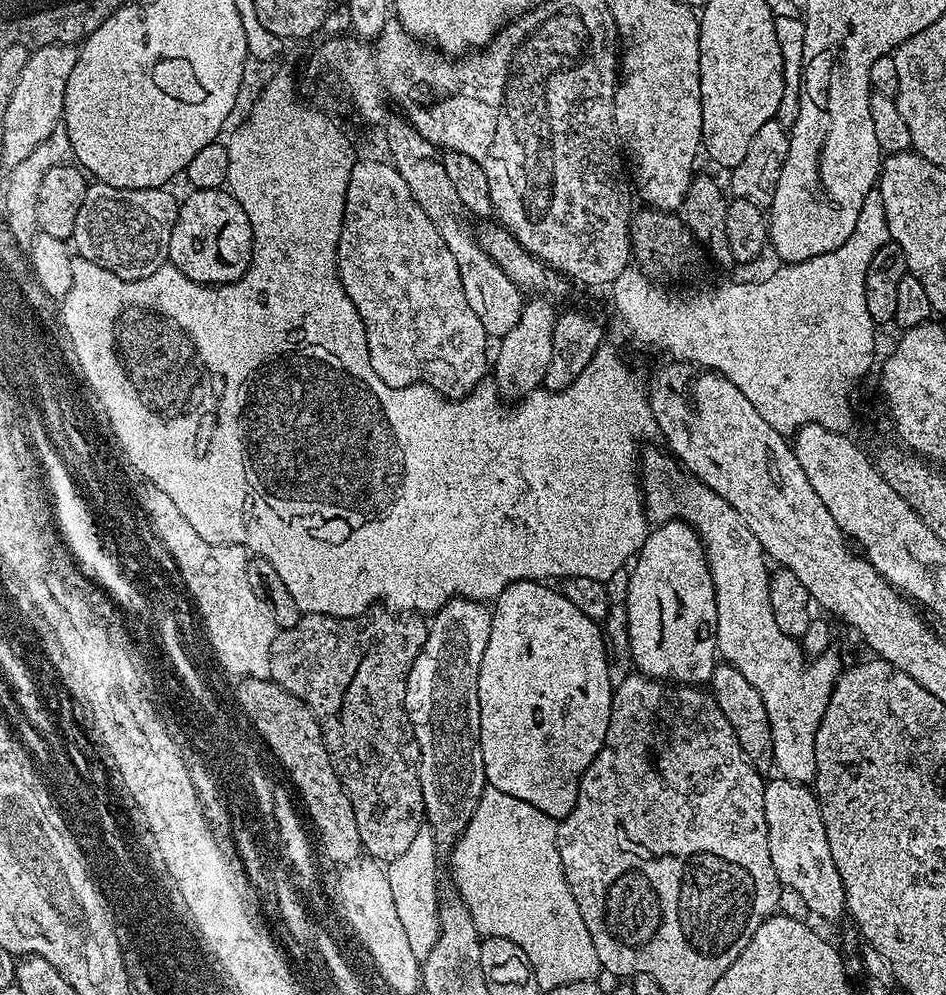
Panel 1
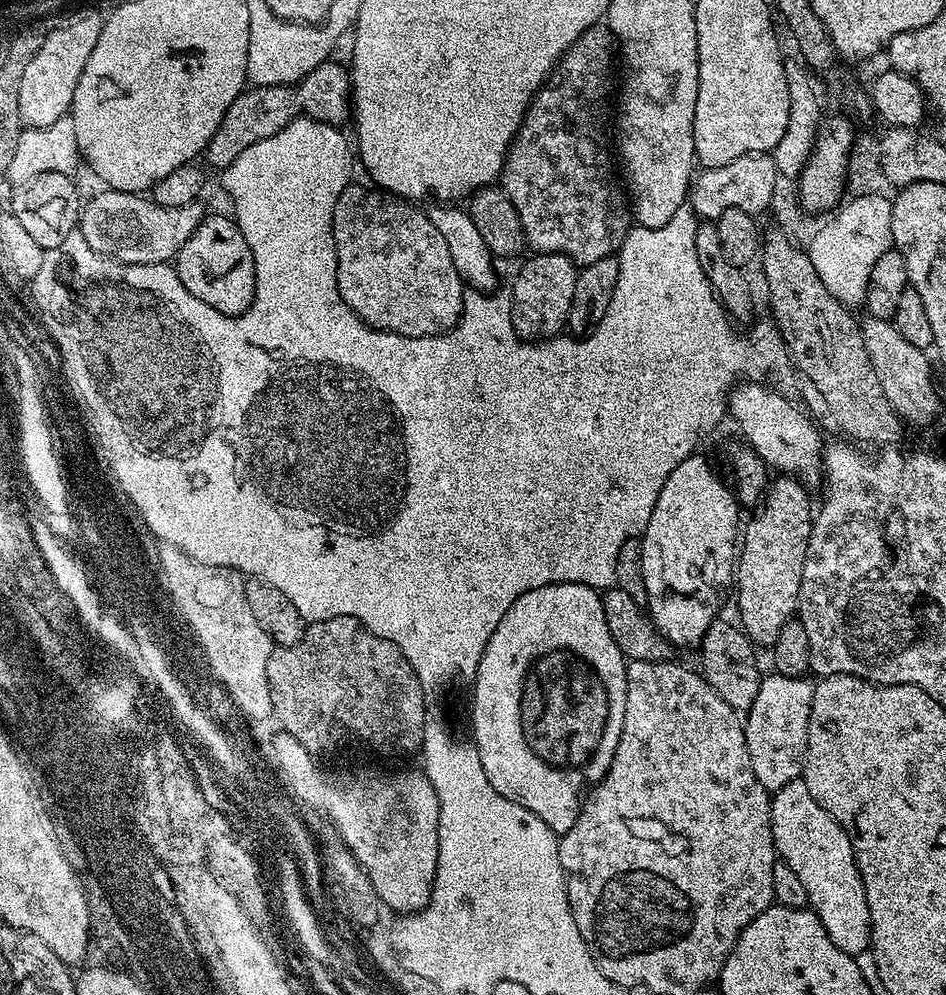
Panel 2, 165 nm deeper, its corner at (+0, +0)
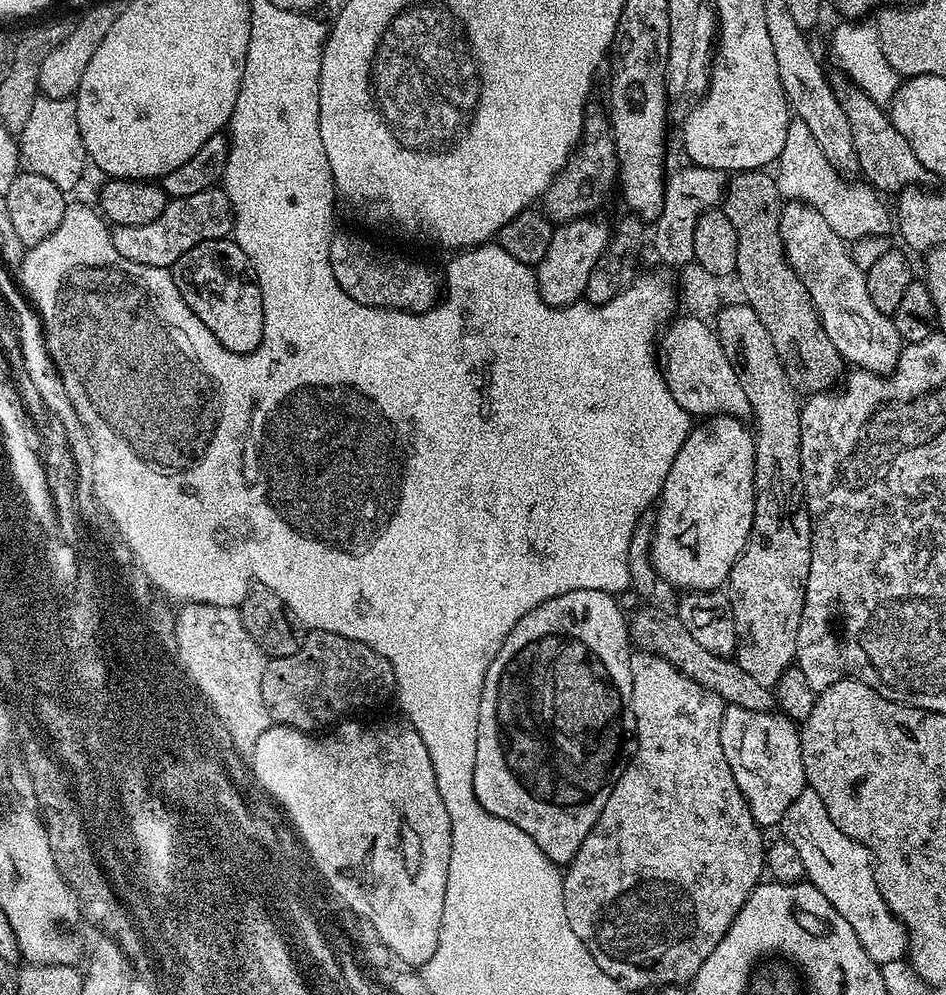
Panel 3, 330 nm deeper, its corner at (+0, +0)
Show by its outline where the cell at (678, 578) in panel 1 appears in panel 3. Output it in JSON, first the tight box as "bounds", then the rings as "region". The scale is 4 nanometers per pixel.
{"bounds":[652,416,756,592],"region":[[[709,416],[703,422],[697,423],[692,431],[688,433],[686,442],[682,442],[682,450],[678,450],[678,458],[674,458],[674,464],[670,466],[670,474],[666,474],[664,488],[660,491],[658,509],[660,513],[654,519],[654,535],[652,538],[652,561],[656,567],[657,577],[661,581],[669,580],[674,587],[684,592],[714,592],[727,581],[734,562],[742,554],[742,550],[748,541],[748,535],[754,522],[754,458],[756,457],[756,441],[743,419],[735,416]]]}

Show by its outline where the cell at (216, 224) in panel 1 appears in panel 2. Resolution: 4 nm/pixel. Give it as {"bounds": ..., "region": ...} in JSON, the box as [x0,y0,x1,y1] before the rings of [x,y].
{"bounds":[174,215,256,316],"region":[[[205,215],[174,257],[176,276],[194,298],[227,316],[241,316],[256,293],[256,271],[250,246],[235,219]]]}

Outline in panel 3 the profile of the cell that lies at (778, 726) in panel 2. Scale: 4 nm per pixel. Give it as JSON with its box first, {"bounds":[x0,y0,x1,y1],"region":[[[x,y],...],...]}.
{"bounds":[722,704,806,830],"region":[[[729,704],[725,707],[722,718],[722,754],[726,754],[726,762],[730,762],[734,782],[738,782],[738,790],[742,790],[750,806],[750,814],[754,814],[754,822],[764,830],[769,830],[775,824],[777,827],[783,821],[786,810],[790,810],[790,802],[794,802],[794,798],[798,798],[798,794],[802,794],[806,786],[800,749],[800,728],[779,711],[755,712]]]}

